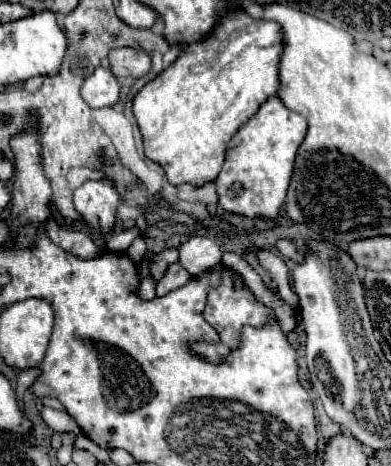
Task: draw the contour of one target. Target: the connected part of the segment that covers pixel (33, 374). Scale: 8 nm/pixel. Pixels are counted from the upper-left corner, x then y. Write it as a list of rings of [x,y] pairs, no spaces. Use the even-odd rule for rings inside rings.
[[[32,367],[32,369],[24,369],[24,371],[18,375],[18,391],[16,391],[18,399],[22,399],[24,391],[26,391],[26,389],[30,389],[30,387],[36,383],[38,375],[40,375],[40,369],[38,369],[38,367]]]

